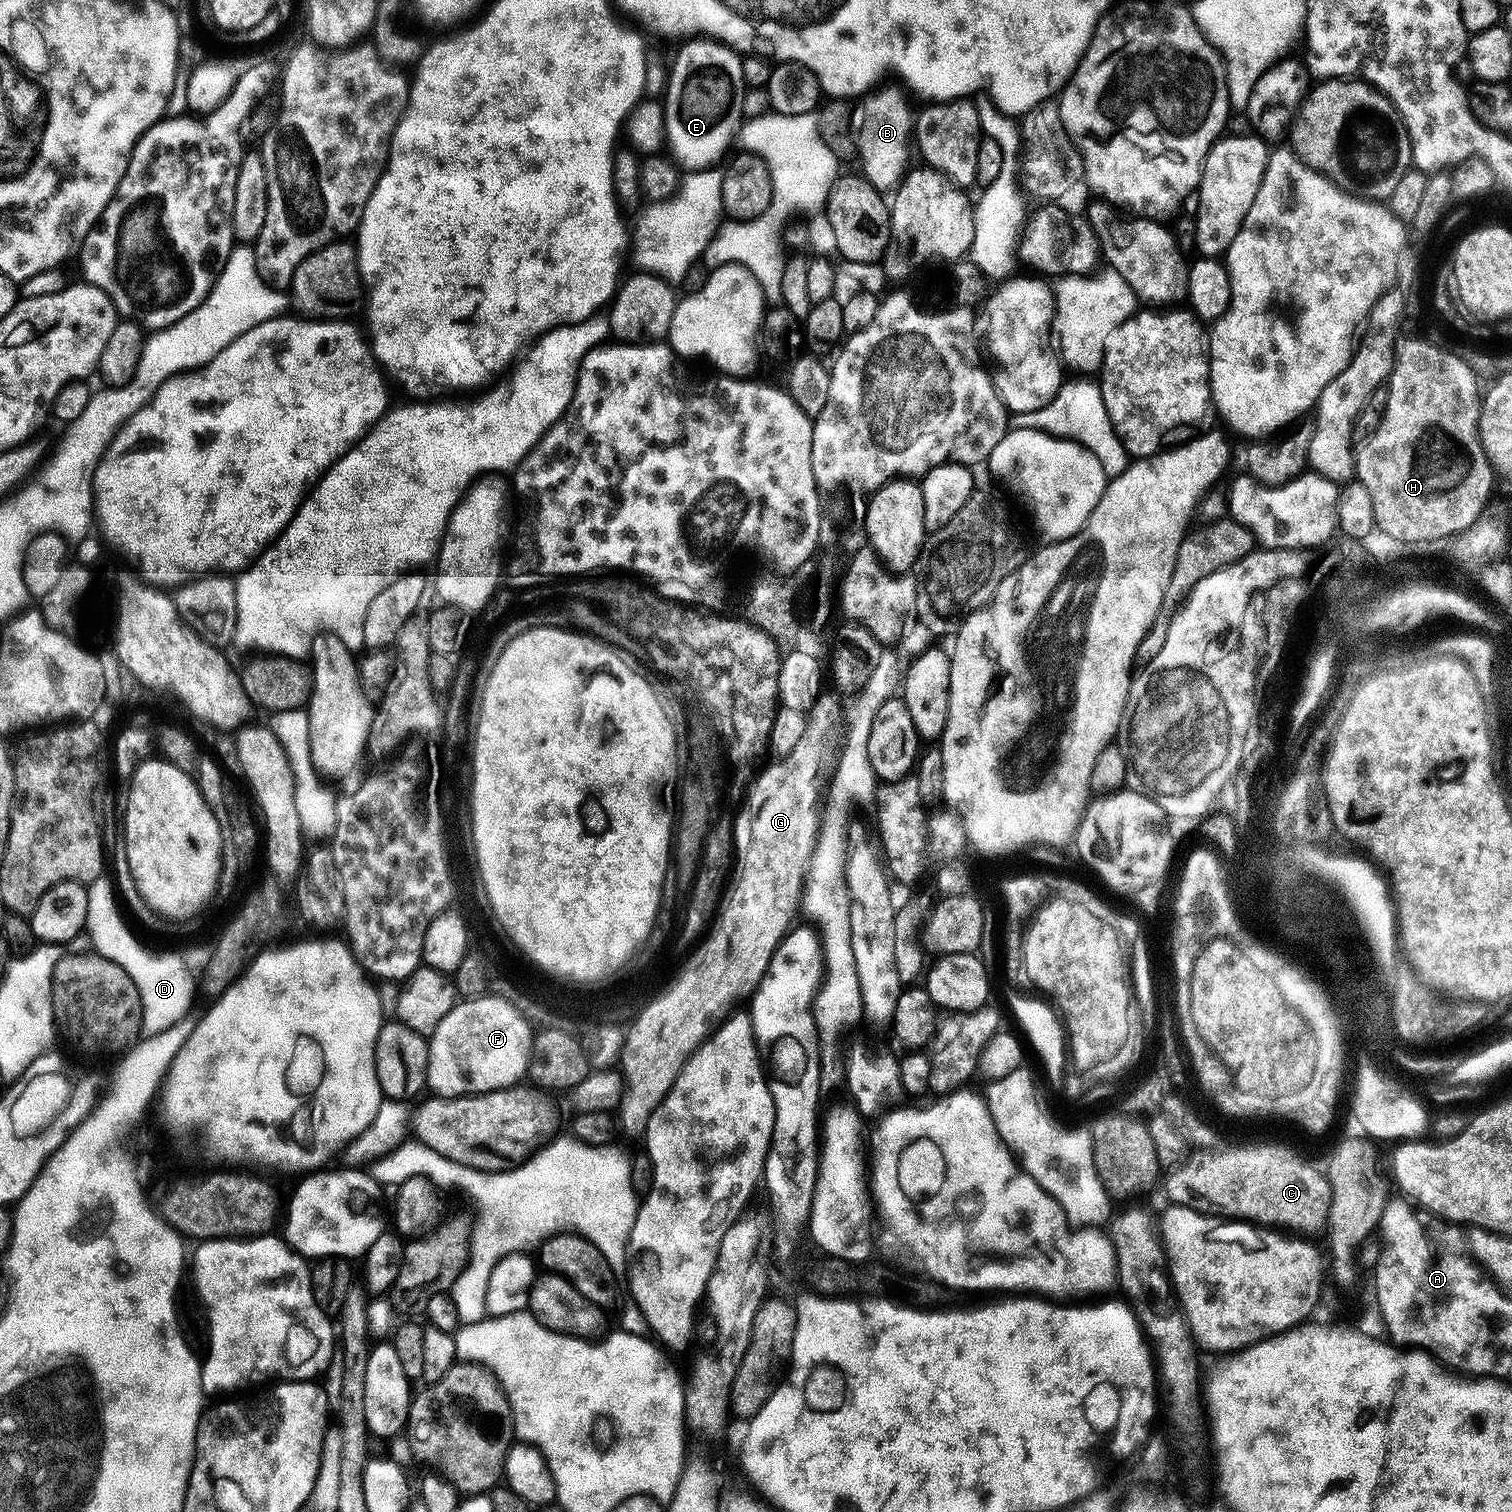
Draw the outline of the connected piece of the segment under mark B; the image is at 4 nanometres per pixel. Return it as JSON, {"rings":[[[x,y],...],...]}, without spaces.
{"rings":[[[896,84],[873,87],[851,105],[850,132],[855,139],[855,155],[860,156],[864,179],[881,194],[887,193],[887,188],[895,189],[904,179],[910,168],[908,151],[914,148],[914,107],[908,101],[909,93]]]}

